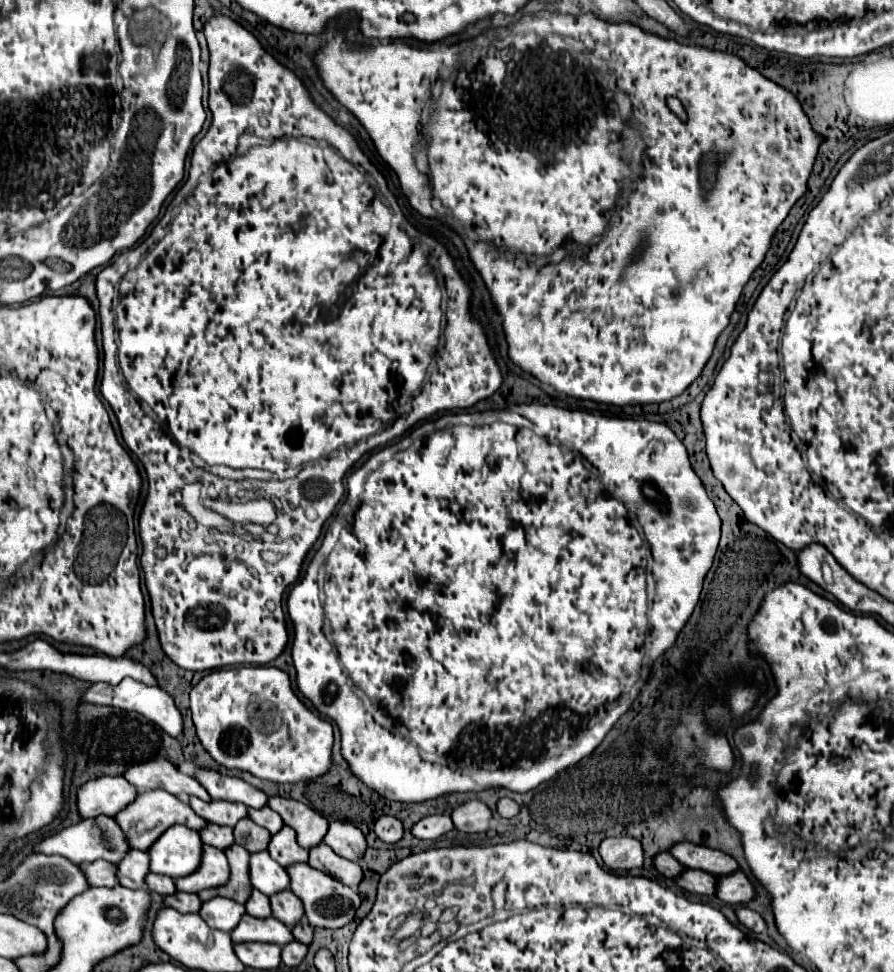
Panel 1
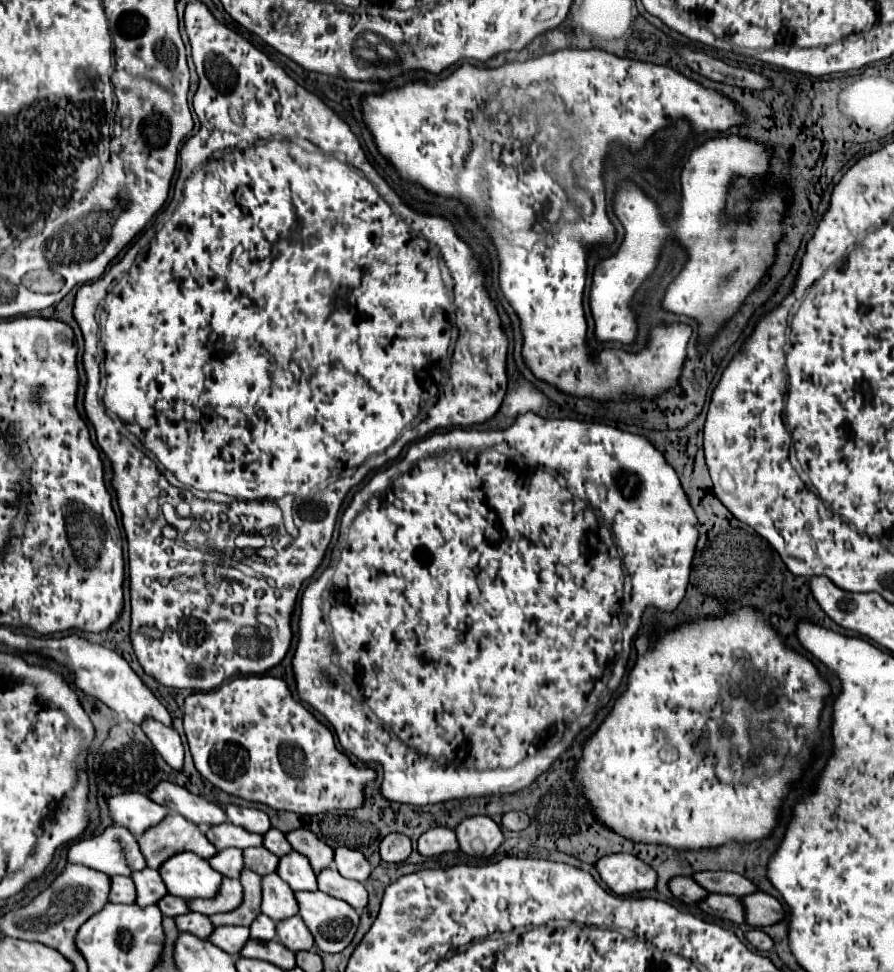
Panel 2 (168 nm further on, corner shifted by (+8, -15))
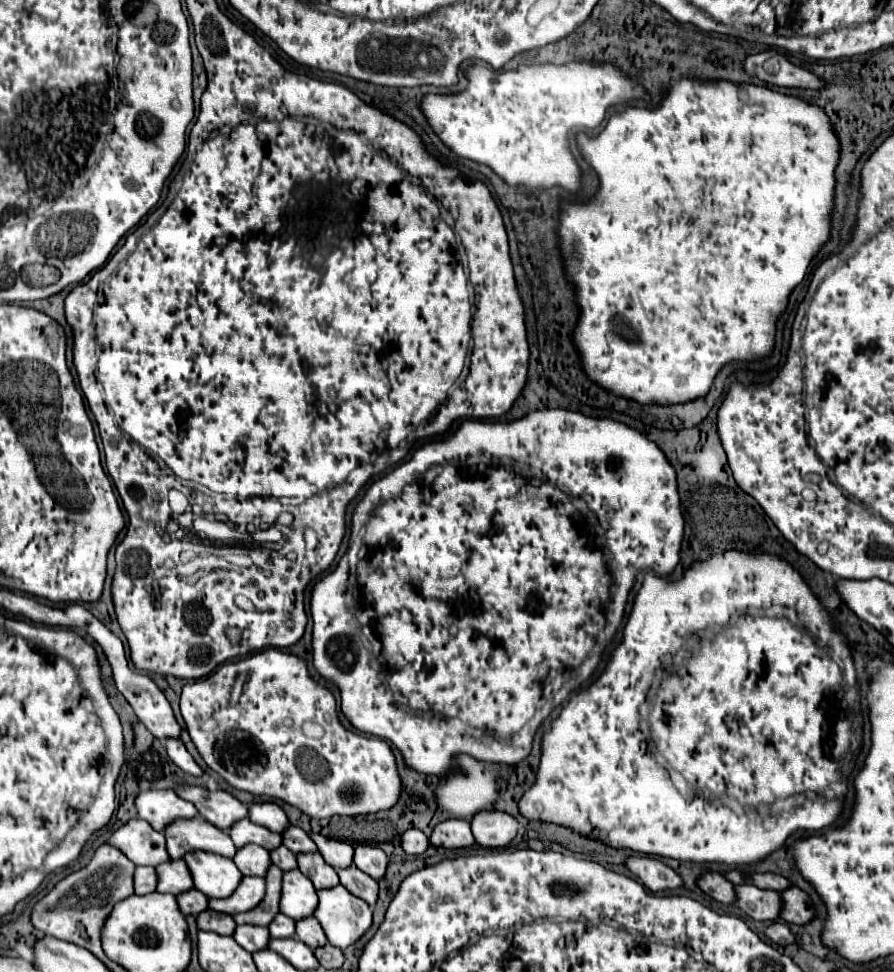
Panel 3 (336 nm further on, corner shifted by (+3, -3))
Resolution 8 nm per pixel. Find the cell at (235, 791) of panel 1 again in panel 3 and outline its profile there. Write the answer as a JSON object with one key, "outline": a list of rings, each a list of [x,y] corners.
{"outline":[[[253,803],[249,807],[249,819],[273,833],[283,833],[291,825],[285,811],[277,803]]]}

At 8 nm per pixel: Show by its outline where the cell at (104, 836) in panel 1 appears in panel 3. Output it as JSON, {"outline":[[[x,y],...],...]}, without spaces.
{"outline":[[[131,819],[123,827],[119,827],[111,839],[107,841],[121,849],[135,865],[151,865],[157,867],[159,863],[169,863],[171,857],[167,855],[165,835],[155,831],[143,819]]]}

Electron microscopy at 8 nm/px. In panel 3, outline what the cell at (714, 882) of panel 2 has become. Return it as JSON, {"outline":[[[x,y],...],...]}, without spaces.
{"outline":[[[755,873],[753,875],[753,885],[759,889],[771,889],[771,891],[785,891],[791,887],[791,881],[785,879],[783,875],[775,873]]]}

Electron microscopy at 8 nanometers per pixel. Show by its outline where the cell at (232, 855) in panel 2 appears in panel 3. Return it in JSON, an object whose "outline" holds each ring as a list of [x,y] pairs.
{"outline":[[[245,845],[237,851],[235,855],[235,865],[243,875],[255,875],[255,877],[265,877],[267,867],[271,865],[271,855],[267,849],[259,845]]]}

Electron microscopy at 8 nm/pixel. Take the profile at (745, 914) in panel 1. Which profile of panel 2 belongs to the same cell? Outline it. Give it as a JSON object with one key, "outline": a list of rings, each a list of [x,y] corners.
{"outline":[[[752,929],[746,933],[746,939],[758,949],[758,951],[770,951],[772,949],[772,939],[762,931],[762,929]]]}

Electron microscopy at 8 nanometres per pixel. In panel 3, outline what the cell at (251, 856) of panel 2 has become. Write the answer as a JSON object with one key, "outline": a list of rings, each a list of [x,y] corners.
{"outline":[[[279,847],[279,849],[271,851],[271,859],[283,871],[297,869],[297,855],[293,851],[287,851],[287,847]]]}

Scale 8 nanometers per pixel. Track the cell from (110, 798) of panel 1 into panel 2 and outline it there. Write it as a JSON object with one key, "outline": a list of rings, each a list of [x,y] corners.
{"outline":[[[130,793],[130,795],[112,795],[106,799],[110,819],[116,825],[126,827],[132,835],[142,835],[148,827],[156,825],[168,809],[150,801],[142,793]]]}

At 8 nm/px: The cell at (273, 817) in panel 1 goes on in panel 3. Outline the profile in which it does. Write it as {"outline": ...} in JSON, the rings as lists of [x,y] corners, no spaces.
{"outline":[[[289,827],[283,833],[283,845],[293,853],[317,853],[313,839],[299,827]]]}

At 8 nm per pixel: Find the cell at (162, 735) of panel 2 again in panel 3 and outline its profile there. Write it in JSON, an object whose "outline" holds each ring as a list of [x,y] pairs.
{"outline":[[[167,739],[165,741],[165,749],[167,749],[167,755],[171,757],[171,761],[185,773],[193,775],[193,777],[201,777],[203,775],[203,769],[193,761],[193,757],[187,753],[185,745],[181,739]]]}

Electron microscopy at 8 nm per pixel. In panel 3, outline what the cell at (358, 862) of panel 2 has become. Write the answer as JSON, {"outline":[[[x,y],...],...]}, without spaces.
{"outline":[[[359,845],[359,847],[355,847],[355,865],[363,873],[367,873],[375,881],[379,881],[385,877],[385,871],[387,871],[387,855],[377,847]]]}

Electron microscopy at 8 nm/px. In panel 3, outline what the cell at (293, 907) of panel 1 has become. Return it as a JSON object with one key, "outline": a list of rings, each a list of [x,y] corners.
{"outline":[[[315,917],[297,921],[297,939],[303,941],[305,945],[309,945],[311,949],[323,947],[327,943],[327,937],[323,933],[323,927],[319,925],[319,921]]]}

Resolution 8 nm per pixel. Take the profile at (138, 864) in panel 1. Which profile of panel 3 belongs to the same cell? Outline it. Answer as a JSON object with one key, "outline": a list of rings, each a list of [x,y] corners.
{"outline":[[[183,859],[159,865],[157,875],[159,875],[159,885],[157,885],[159,893],[179,895],[183,891],[193,889],[191,871],[189,871],[189,867],[187,867],[187,863]]]}

